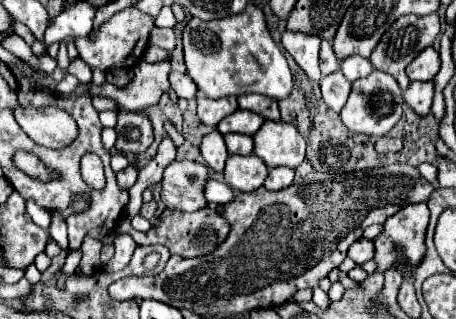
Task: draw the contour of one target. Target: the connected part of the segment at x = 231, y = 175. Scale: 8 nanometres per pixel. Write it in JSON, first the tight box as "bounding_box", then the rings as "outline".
{"bounding_box":[224,156,268,192],"outline":[[[230,156],[224,168],[224,182],[240,192],[254,192],[268,176],[266,164],[256,156]]]}

